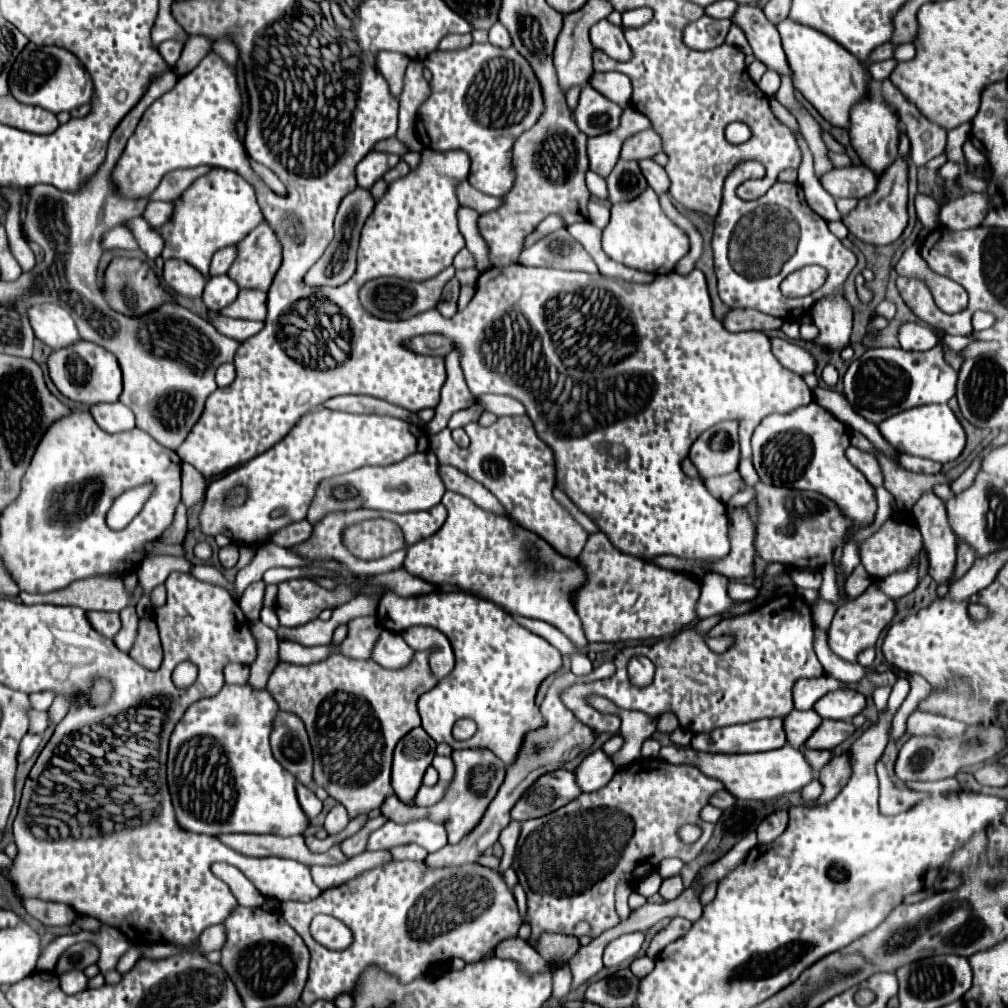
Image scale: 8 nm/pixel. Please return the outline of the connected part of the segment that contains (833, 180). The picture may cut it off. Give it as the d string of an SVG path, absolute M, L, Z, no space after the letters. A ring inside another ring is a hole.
M850 165L850 167L834 167L818 177L820 185L832 197L856 197L862 199L870 195L876 185L878 177L864 165Z

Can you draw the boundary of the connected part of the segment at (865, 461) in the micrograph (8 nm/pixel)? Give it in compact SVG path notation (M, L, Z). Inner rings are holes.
M848 447L848 449L846 449L846 457L848 457L848 461L850 461L856 469L860 469L860 471L864 473L864 477L872 483L872 487L880 487L880 485L882 485L884 479L882 479L880 465L878 465L876 457L872 457L870 453L860 451L860 449L856 449L856 447Z

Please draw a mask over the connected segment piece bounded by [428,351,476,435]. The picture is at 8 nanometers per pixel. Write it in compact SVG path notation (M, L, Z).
M452 351L446 357L446 371L448 371L448 379L442 387L442 399L436 407L436 415L434 419L428 423L428 431L434 435L440 429L444 429L448 425L448 419L460 411L460 409L468 409L470 405L476 403L474 395L470 393L464 373L460 369L460 361L458 361L458 353Z

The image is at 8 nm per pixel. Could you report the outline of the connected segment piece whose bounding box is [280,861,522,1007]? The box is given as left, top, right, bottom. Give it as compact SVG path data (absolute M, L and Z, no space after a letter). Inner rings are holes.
M390 861L388 865L370 869L368 873L362 873L360 877L354 877L352 881L338 885L336 889L322 891L322 895L310 903L296 903L296 901L282 903L280 913L310 949L312 957L310 975L302 991L302 1003L306 1007L310 1007L318 999L332 1001L340 993L352 993L360 973L372 963L378 965L380 969L386 969L388 973L398 975L402 983L408 983L420 977L424 971L432 971L432 967L448 965L454 957L460 957L466 963L480 961L488 953L492 953L500 941L516 937L522 925L516 899L508 889L508 885L504 883L504 877L498 871L488 869L480 863L464 863L458 867L434 869L428 867L426 861ZM320 913L340 919L352 931L354 941L350 947L342 951L332 951L312 939L310 921L314 919L314 915Z

